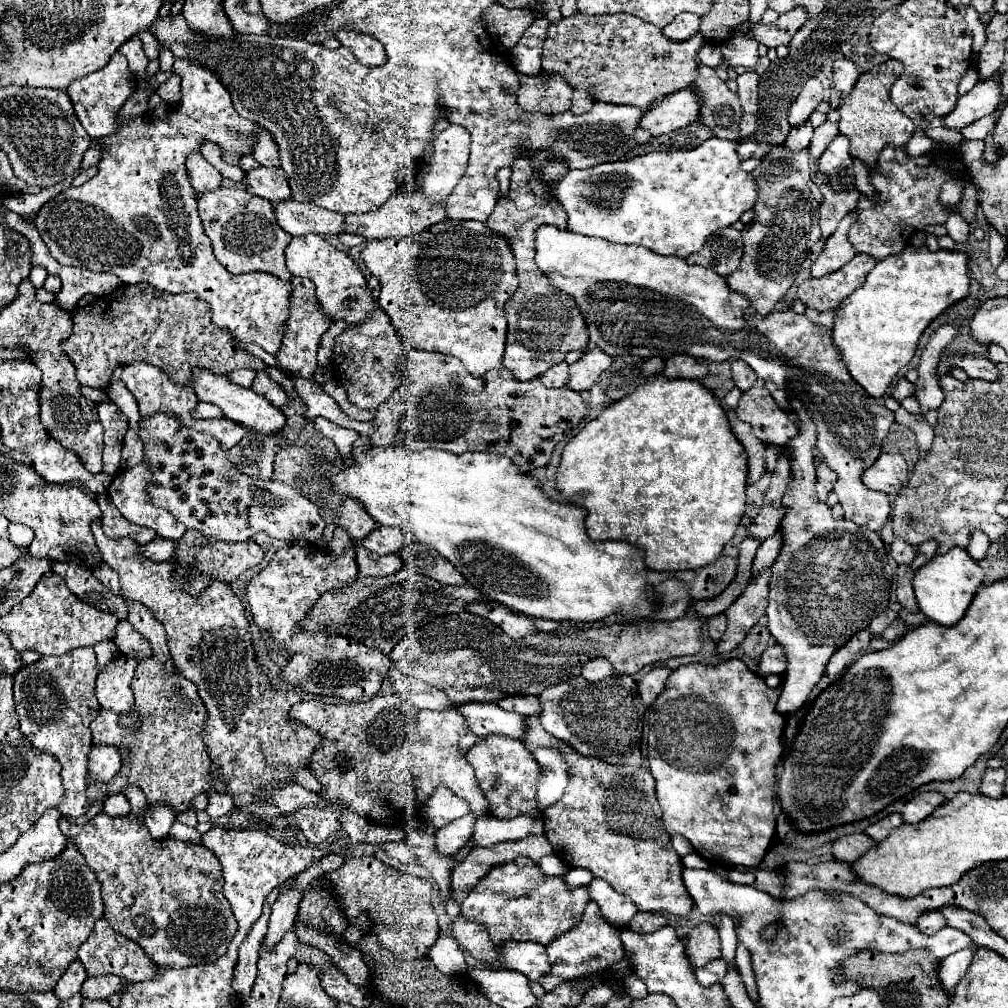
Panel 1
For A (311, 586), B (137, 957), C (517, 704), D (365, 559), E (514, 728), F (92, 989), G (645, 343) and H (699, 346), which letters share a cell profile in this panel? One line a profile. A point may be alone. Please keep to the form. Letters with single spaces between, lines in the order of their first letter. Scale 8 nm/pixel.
A
B
C
D
E
F
G H

